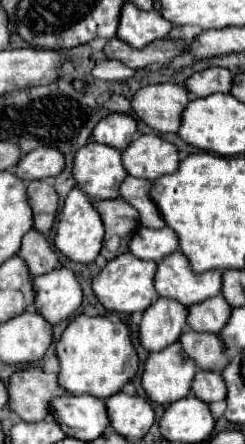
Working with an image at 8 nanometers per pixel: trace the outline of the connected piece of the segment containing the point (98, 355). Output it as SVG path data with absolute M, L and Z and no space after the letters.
M76 316L56 342L56 356L60 360L58 384L70 394L90 394L106 400L120 392L138 372L138 356L132 348L128 326L112 322L108 316Z

